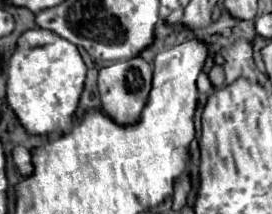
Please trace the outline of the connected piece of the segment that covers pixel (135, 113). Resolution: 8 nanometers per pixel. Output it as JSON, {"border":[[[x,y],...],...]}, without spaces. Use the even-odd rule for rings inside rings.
{"border":[[[143,57],[117,61],[99,71],[99,97],[103,109],[117,123],[133,123],[139,119],[139,113],[147,103],[149,89],[151,89],[151,65]]]}

